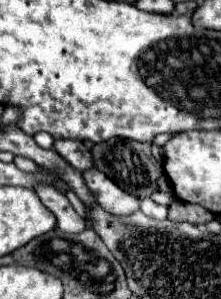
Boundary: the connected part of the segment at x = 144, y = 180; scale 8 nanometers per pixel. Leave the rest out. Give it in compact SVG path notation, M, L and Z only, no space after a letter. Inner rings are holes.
M111 138L107 142L95 144L91 148L93 154L93 164L97 170L101 170L105 176L109 176L121 190L137 196L139 200L149 198L153 192L159 190L157 180L163 174L161 164L155 160L151 154L151 144L145 142L135 142L135 140L125 140L125 138Z

